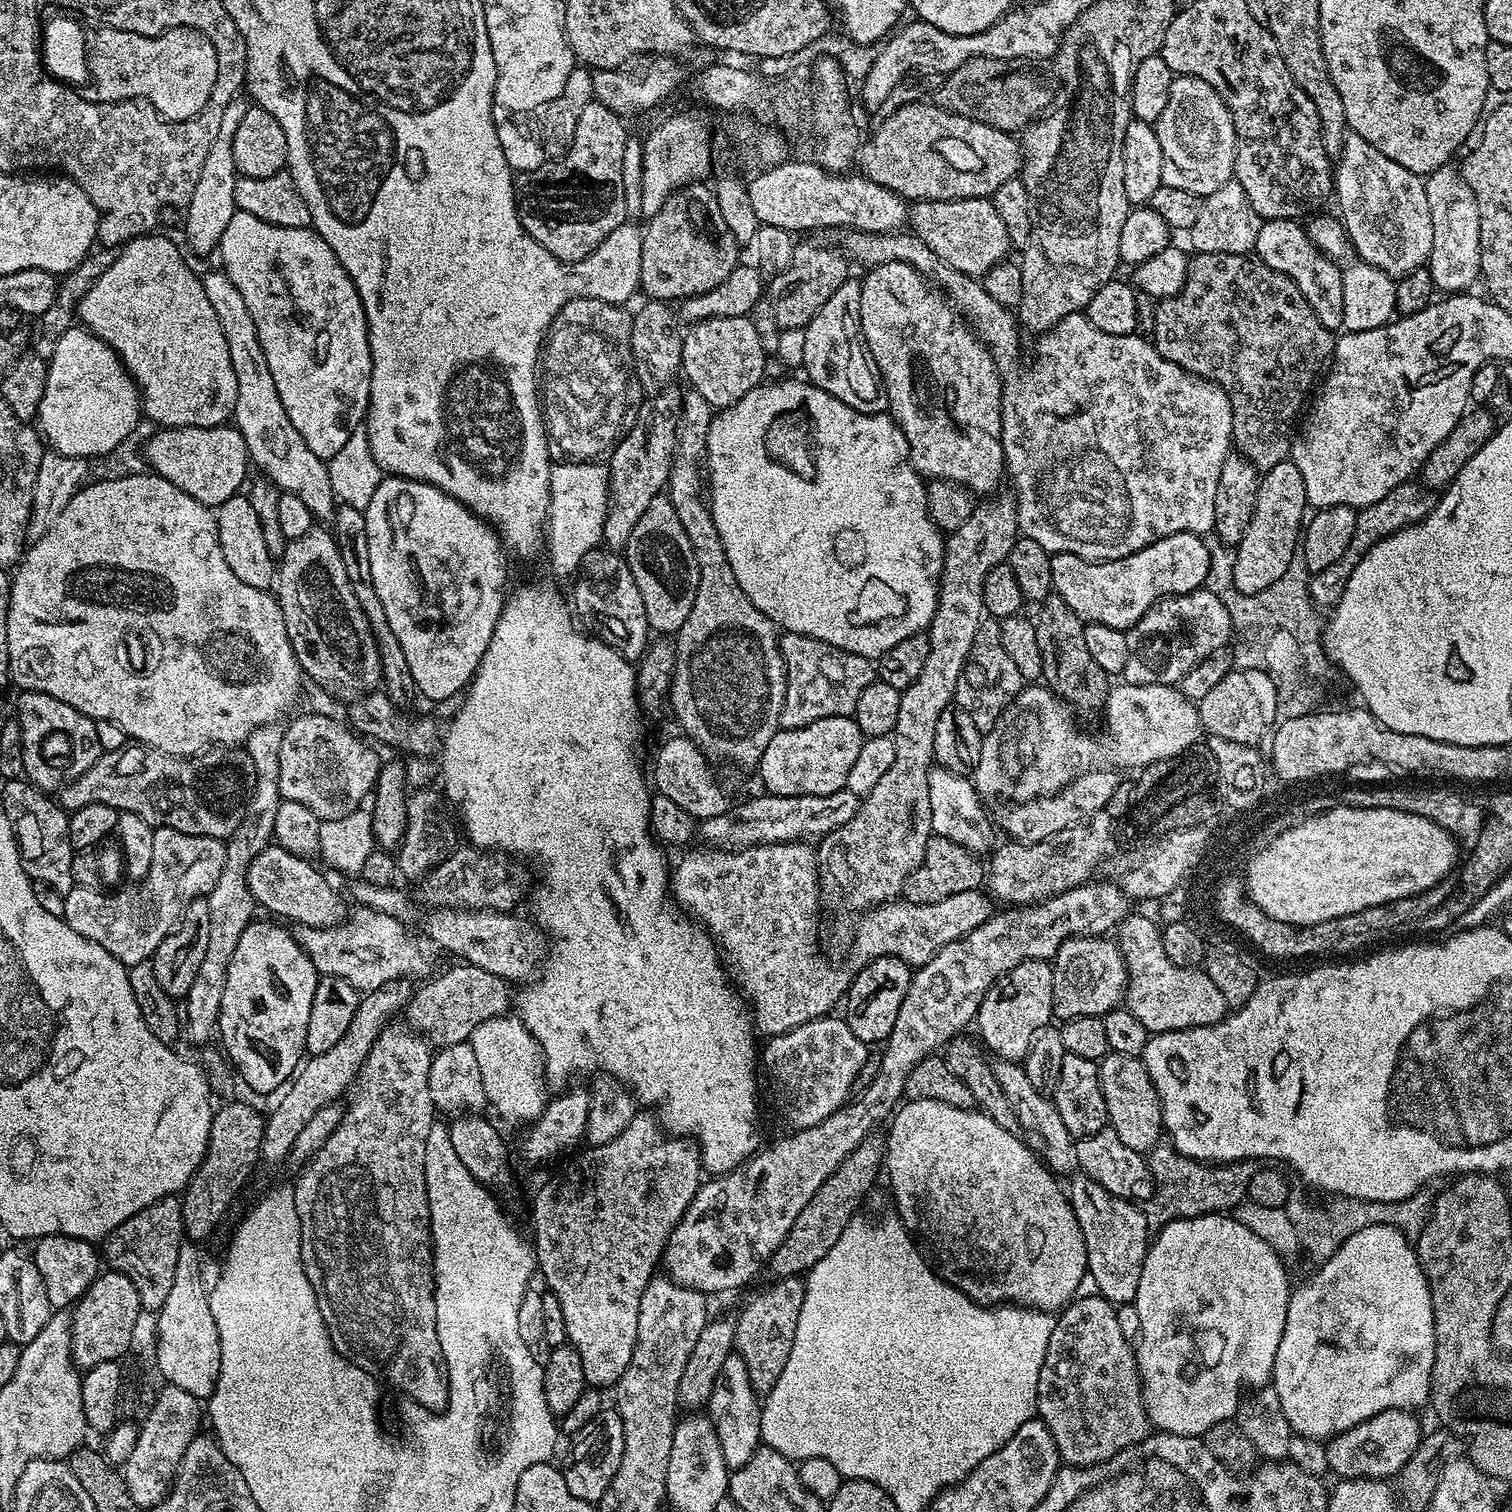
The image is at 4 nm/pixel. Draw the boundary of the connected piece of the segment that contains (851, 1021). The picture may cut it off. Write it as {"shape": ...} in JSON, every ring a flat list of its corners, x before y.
{"shape":[[877,956,867,961,857,972,846,996,848,1008,844,1019,853,1031,854,1036,869,1046,885,1043,893,1032,898,1010,906,996,912,981,911,965,897,956]]}

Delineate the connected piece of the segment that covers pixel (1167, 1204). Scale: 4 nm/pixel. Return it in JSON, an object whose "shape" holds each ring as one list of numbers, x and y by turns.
{"shape":[[1164,1142,1152,1148,1147,1162,1152,1169,1153,1192,1152,1198,1143,1201,1142,1211,1147,1216,1147,1230,1150,1234,1160,1232,1170,1221,1186,1217,1207,1216,1212,1212,1231,1211,1247,1199,1250,1179,1258,1171,1257,1163,1252,1160,1236,1160,1230,1165,1209,1165,1203,1161,1192,1160]]}

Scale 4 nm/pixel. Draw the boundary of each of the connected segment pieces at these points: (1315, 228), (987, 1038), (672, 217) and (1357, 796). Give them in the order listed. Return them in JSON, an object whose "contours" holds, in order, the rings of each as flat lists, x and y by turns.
{"contours":[[[1324,214,1313,215,1307,221,1308,237,1325,256,1335,260,1340,266,1344,328,1350,332,1361,332,1374,330,1378,326,1389,323,1396,312,1396,280,1357,256,1351,240,1348,239,1348,231,1335,215,1332,215,1333,217,1320,215]],[[1027,960,990,986,974,1024,980,1027,979,1039,993,1057,1020,1062,1035,1042,1038,1030,1052,1019,1052,965,1046,960]],[[693,182,685,184,673,192,670,198,648,221,643,225,642,231,642,262,640,263,639,291,645,292,649,301,683,302,689,296,706,294,706,290,714,290,718,282,726,282,730,278,730,270,734,270,741,259,741,245,730,234,730,226,726,226,722,218,722,210,718,210,718,198,707,183]],[[1366,784,1364,788,1358,786,1350,786,1341,790,1337,800,1343,807,1358,808,1358,809,1401,809,1406,813,1418,814,1419,817,1424,817,1427,820,1434,821,1436,825,1442,826,1443,829,1451,833,1456,839,1461,840,1466,844,1465,847,1471,848,1474,846,1480,836,1485,821,1485,811,1472,802,1466,802,1458,793,1448,788,1430,788,1428,790,1418,786,1388,786,1389,784]]]}

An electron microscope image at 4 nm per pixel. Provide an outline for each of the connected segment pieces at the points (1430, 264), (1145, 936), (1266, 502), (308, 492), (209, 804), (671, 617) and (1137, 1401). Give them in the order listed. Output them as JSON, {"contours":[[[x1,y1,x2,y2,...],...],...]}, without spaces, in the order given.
{"contours":[[[1445,166,1431,173,1424,180,1426,198,1430,202,1430,222,1434,226,1434,246,1428,255,1427,269,1432,276,1433,289,1444,294,1464,294,1472,283,1481,279,1480,275,1480,227,1478,226,1478,206,1470,186,1464,180,1459,167]],[[1130,914,1118,925,1120,953,1124,955,1124,961,1128,967,1127,1009,1142,1022,1150,1034,1217,1024,1226,1015,1226,1005,1218,986,1214,986,1208,973,1200,968,1174,966,1174,962,1166,958,1166,950,1162,950,1161,931,1161,925,1159,923,1156,925,1148,916,1140,916,1135,920,1135,915]],[[1291,458,1278,462,1278,466,1259,477,1253,516,1234,548,1234,584,1239,591,1248,595,1258,594,1285,573,1294,548,1301,539,1302,525,1309,508,1302,474]],[[223,270,203,273,202,279,206,298,210,298,210,306,214,306,214,314,218,314,222,322,226,346,230,346,230,362,234,362,234,374,238,378,234,427,240,431,246,442,251,463,262,468,265,471,263,473,276,483,281,492,289,492,302,498,302,502,306,502,317,521,331,521,338,501,330,486,327,463,320,460,314,450,310,450,310,446,302,442,302,434,294,430,294,422,290,422,282,406,282,398,278,398,278,386,274,386,270,366,266,366,262,342,258,342,258,326,254,326,254,318,250,318,250,310,242,299,238,286,230,282]],[[129,742,117,752,101,752,98,762,94,762,90,770,59,789,58,803,65,812,71,814,82,810,82,806,102,802,106,806,114,806,119,813,138,814,152,829,173,828,182,834,194,834,201,838,209,836,215,840,226,841,246,816,244,768,236,761,232,752,235,751,208,750,199,756,167,756,156,748,139,742]],[[667,495,656,496,650,506,646,506,642,518,638,518,634,530,630,530,628,545,622,550,622,555,630,566,630,574,634,574,634,586,638,586,638,594,642,594,649,629,656,634,679,632,682,622,690,618,690,606,694,606,694,594,698,594,698,562,694,562,690,538,686,538,686,530,682,530,682,521,678,519,678,513]],[[1099,1294,1073,1299,1056,1316,1050,1346,1038,1374,1036,1411,1039,1419,1052,1431,1061,1461,1073,1468,1107,1464,1111,1456,1142,1442,1150,1435,1150,1421,1144,1405,1144,1387,1140,1384,1134,1344,1131,1339,1128,1341,1116,1312,1112,1303]]]}

